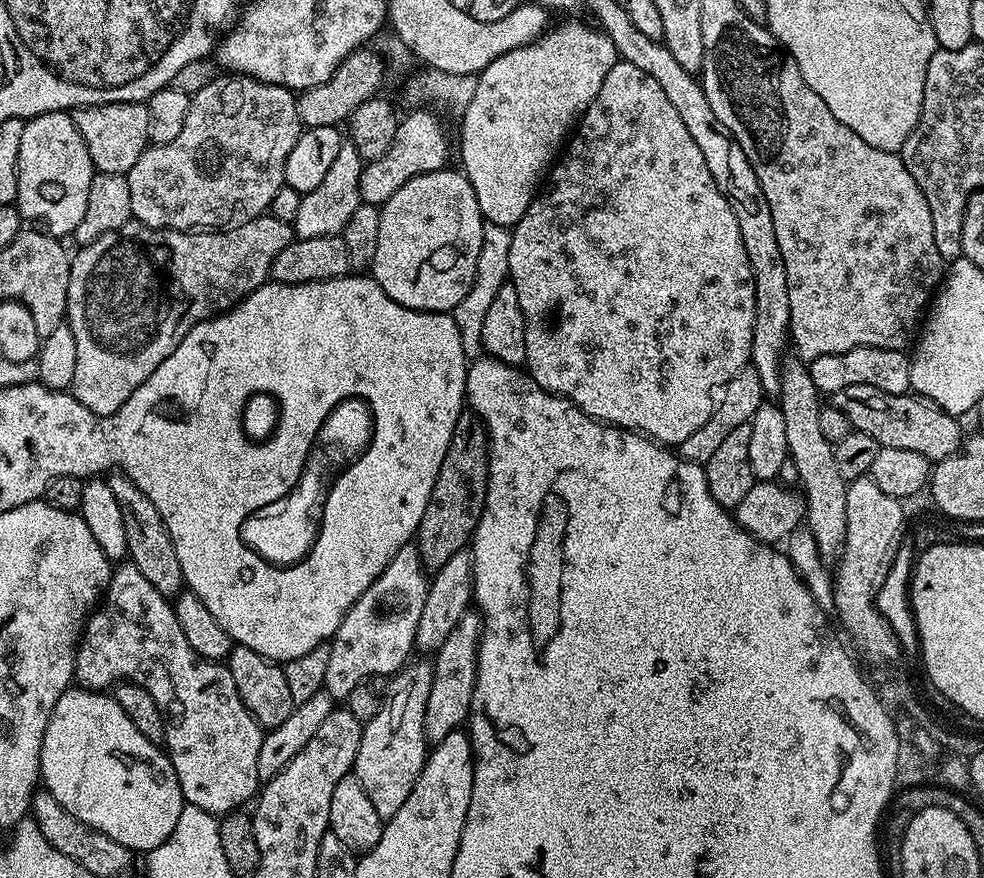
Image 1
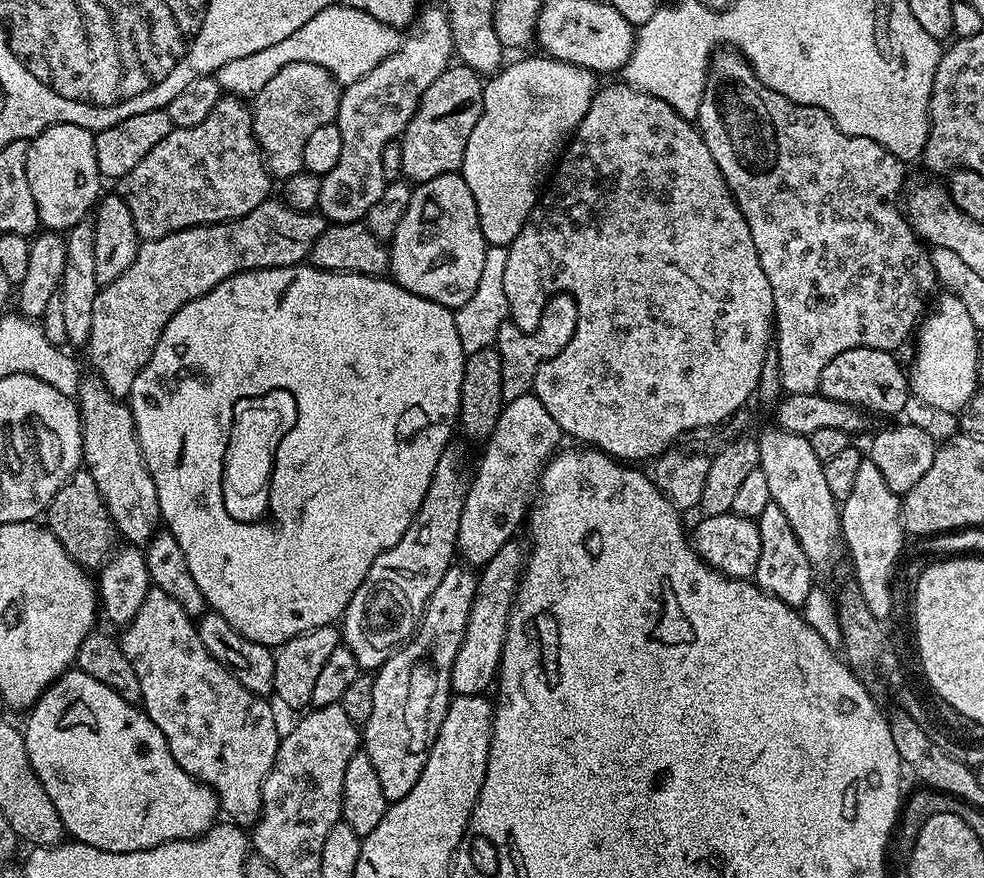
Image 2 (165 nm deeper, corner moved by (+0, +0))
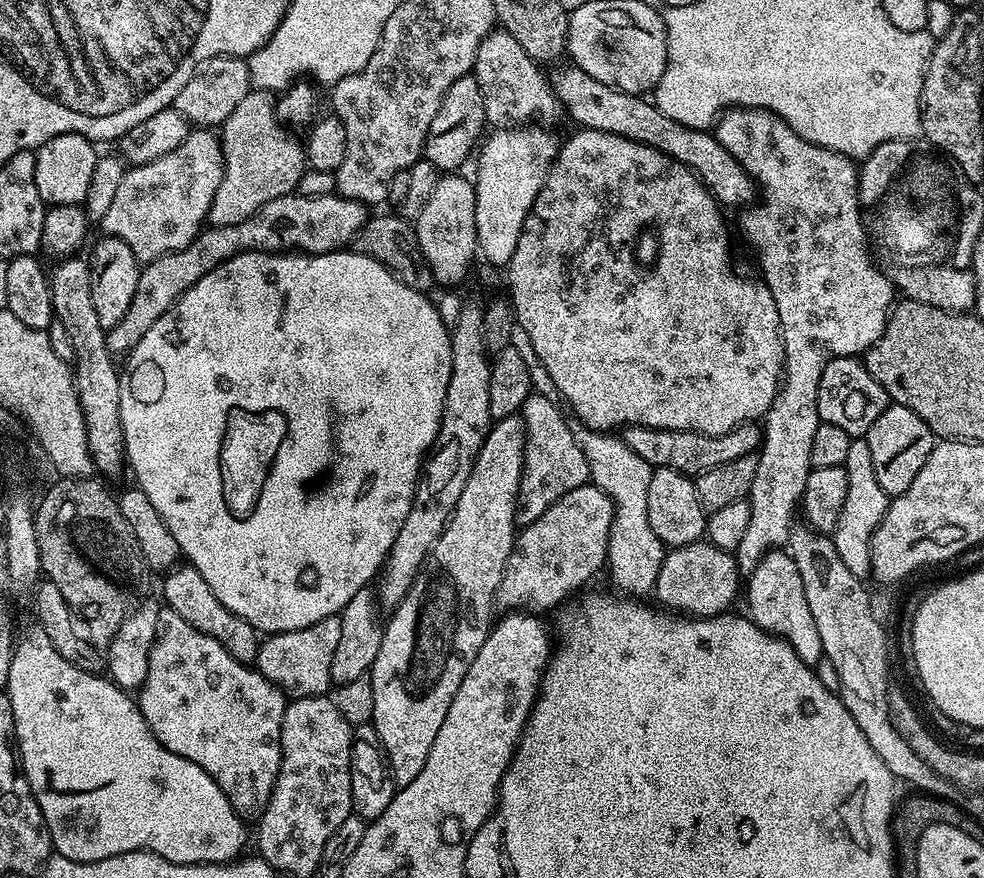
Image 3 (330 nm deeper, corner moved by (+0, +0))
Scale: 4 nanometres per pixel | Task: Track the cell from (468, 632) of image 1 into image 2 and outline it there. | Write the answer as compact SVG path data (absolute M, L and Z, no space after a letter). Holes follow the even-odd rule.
M516 538L507 540L502 550L498 550L498 554L494 554L494 558L490 558L490 562L479 569L476 593L470 606L470 618L466 622L466 634L462 638L462 646L458 646L458 655L450 670L450 682L455 695L479 696L487 693L497 679L510 610L516 601L520 578L526 567L526 548L518 541Z

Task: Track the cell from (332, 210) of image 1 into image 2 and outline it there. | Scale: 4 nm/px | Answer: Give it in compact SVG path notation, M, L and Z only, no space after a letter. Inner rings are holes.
M443 7L428 8L425 12L423 9L415 28L413 36L405 35L401 39L397 52L340 93L334 122L342 134L342 154L334 170L320 177L322 191L318 194L318 212L325 221L355 224L367 217L370 206L382 198L386 183L382 174L382 150L386 150L389 142L403 136L410 118L414 118L422 94L430 90L430 82L453 63L452 31Z

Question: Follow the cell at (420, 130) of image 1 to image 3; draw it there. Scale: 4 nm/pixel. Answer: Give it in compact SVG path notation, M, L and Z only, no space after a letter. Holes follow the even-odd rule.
M475 75L458 78L458 82L454 82L454 86L450 86L450 90L444 95L442 106L434 118L432 130L424 143L423 159L429 160L441 174L452 174L463 169L460 167L467 162L471 152L473 155L478 141L485 135L484 128L486 129L484 95Z

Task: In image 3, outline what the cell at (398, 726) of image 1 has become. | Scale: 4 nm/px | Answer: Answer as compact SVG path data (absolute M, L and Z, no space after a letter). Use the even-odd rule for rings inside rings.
M519 415L507 416L495 421L488 429L486 438L482 442L482 450L478 450L478 458L470 470L470 478L466 478L466 487L462 489L462 494L458 498L458 506L452 511L452 517L442 530L442 534L434 542L434 546L429 550L420 572L414 578L410 590L400 599L399 604L391 609L389 618L384 624L384 637L378 650L378 658L374 658L372 663L372 685L374 686L374 714L371 725L376 730L376 738L388 762L388 769L392 771L392 780L398 786L403 786L414 782L418 778L418 773L422 771L422 766L426 766L426 758L430 754L430 746L434 746L434 738L438 735L442 721L446 718L446 710L450 710L450 702L454 702L454 694L458 694L458 686L462 686L462 678L466 678L466 670L470 670L470 662L478 655L478 650L482 650L482 642L486 642L489 631L494 623L492 608L496 591L502 582L502 570L506 566L506 558L510 558L512 545L516 542L518 535L518 495L520 492L520 471L524 468L524 421Z

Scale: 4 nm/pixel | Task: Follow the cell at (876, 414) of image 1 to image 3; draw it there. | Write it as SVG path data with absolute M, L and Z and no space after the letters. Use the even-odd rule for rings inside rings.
M755 423L740 424L721 436L707 436L686 430L666 430L629 424L623 429L622 441L639 457L652 464L654 469L673 468L684 475L697 477L702 472L710 471L714 466L722 466L726 462L734 462L734 458L751 456L762 443L762 432Z

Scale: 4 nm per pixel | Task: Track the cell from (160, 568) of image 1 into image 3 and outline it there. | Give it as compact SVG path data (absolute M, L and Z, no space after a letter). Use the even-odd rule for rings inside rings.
M64 258L56 269L50 272L52 290L52 310L55 319L66 326L66 334L70 334L70 346L74 346L76 359L74 375L76 393L82 406L82 414L86 422L86 442L88 453L92 456L93 469L101 477L116 476L126 468L126 449L124 431L120 417L120 377L118 364L114 361L114 353L108 348L106 330L98 322L98 314L94 310L94 297L90 295L89 261L81 258Z

